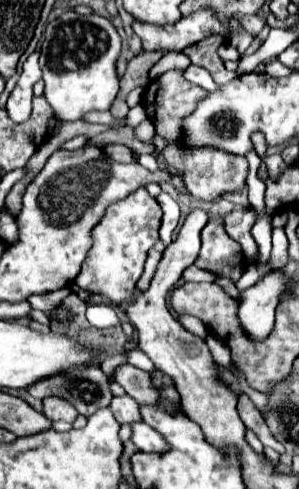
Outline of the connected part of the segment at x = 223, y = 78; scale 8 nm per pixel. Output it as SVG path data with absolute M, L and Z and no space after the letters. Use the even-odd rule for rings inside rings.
M206 38L206 40L202 40L202 42L198 42L198 44L190 46L190 48L186 48L184 54L194 64L206 68L212 74L212 78L214 78L216 84L228 84L228 82L232 82L236 78L236 72L228 72L224 68L224 62L216 54L216 50L218 50L220 44L222 44L220 38Z

